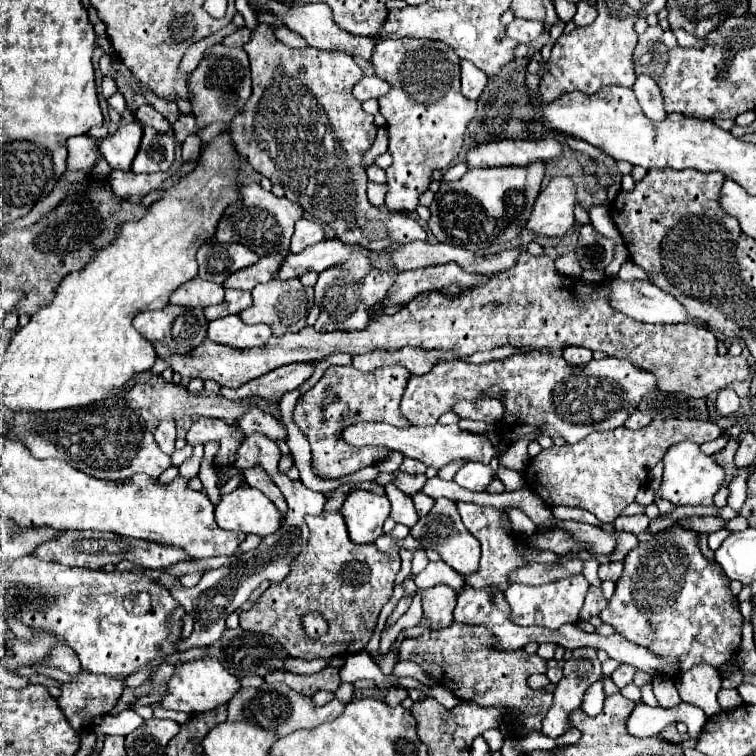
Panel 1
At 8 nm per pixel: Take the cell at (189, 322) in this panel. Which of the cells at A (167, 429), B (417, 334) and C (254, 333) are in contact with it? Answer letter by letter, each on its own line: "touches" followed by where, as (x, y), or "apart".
A: apart
B: touches (178, 354)
C: touches (207, 329)

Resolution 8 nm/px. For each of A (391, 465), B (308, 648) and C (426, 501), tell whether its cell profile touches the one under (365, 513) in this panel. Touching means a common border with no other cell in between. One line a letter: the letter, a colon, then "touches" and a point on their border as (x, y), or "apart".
A: apart
B: touches (348, 534)
C: apart

